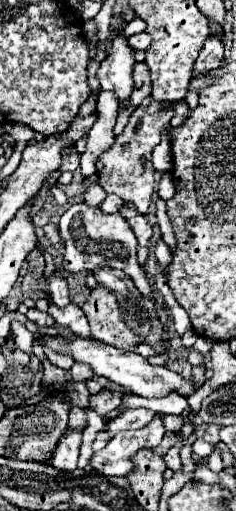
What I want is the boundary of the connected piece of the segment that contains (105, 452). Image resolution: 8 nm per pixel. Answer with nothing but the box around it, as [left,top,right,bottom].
[90,417,164,477]

